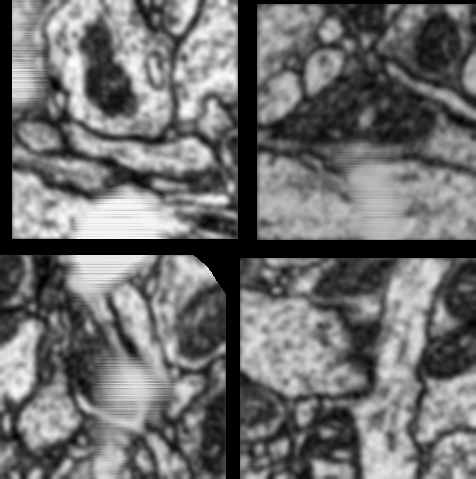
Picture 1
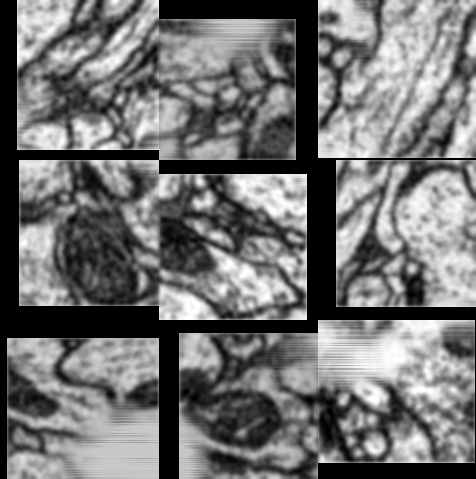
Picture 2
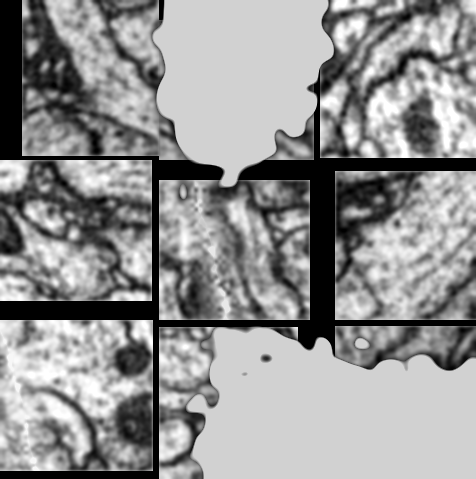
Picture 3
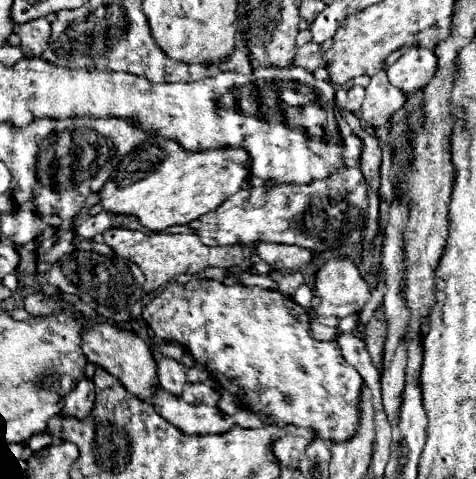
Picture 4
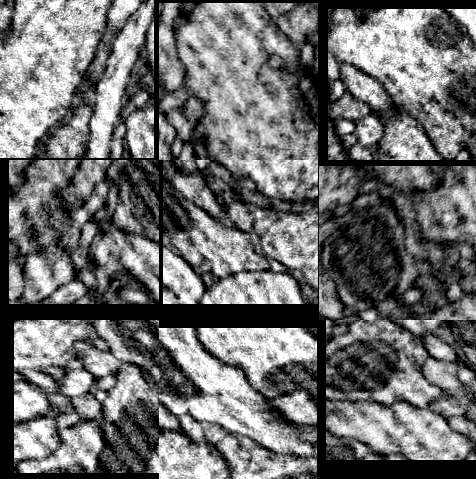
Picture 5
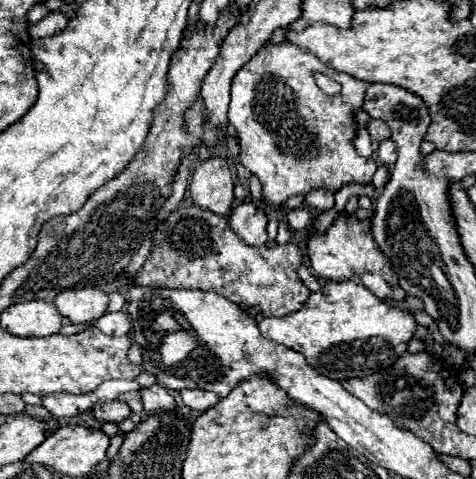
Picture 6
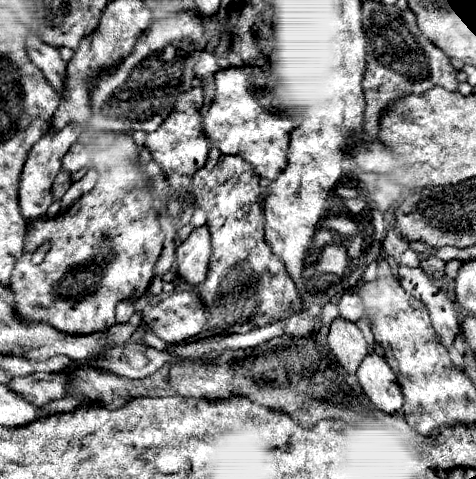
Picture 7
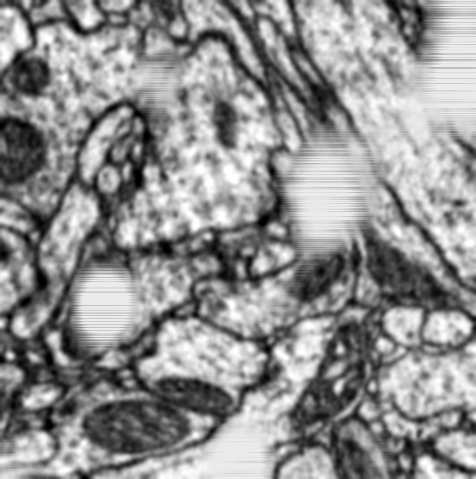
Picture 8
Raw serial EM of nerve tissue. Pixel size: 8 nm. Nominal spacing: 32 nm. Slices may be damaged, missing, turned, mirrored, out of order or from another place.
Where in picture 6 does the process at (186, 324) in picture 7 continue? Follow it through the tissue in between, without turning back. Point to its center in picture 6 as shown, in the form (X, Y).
(212, 185)

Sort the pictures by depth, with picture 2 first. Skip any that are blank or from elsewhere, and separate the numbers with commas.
2, 5, 4, 8, 3, 7, 1, 6

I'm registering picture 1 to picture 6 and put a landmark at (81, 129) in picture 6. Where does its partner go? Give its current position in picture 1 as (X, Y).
(420, 215)

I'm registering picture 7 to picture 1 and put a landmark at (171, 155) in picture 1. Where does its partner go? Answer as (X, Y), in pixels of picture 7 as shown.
(8, 326)

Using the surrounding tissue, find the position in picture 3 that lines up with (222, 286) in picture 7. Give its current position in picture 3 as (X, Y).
(6, 220)

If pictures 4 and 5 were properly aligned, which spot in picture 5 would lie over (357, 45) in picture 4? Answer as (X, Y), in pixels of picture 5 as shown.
(45, 345)

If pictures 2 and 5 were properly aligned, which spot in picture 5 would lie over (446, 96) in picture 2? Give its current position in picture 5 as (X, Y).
(87, 75)

